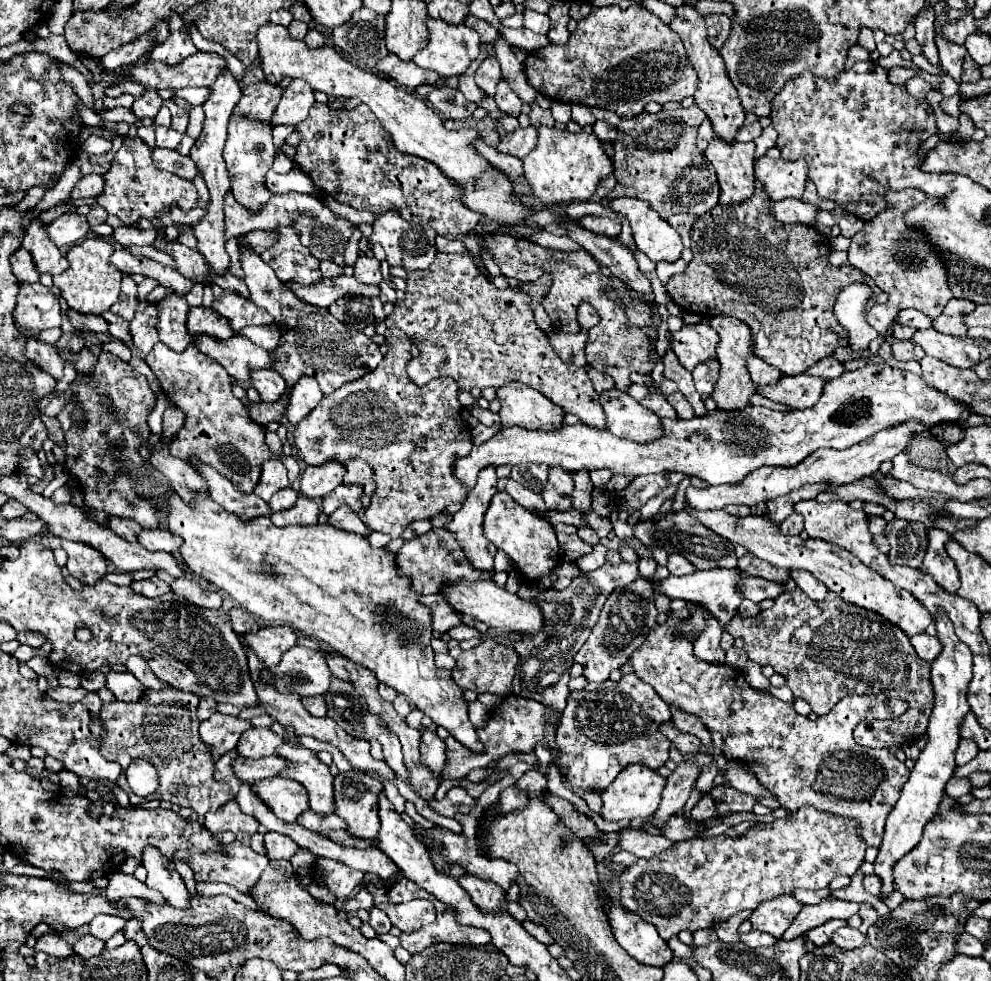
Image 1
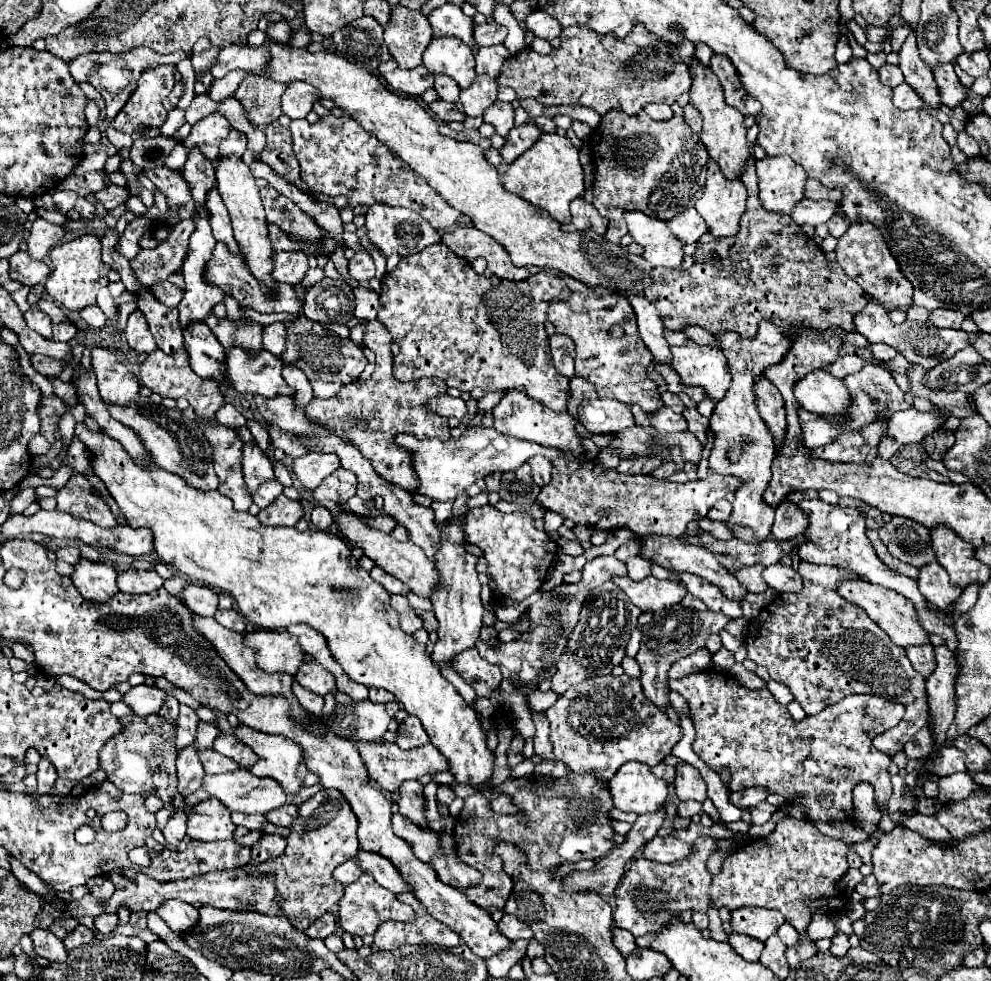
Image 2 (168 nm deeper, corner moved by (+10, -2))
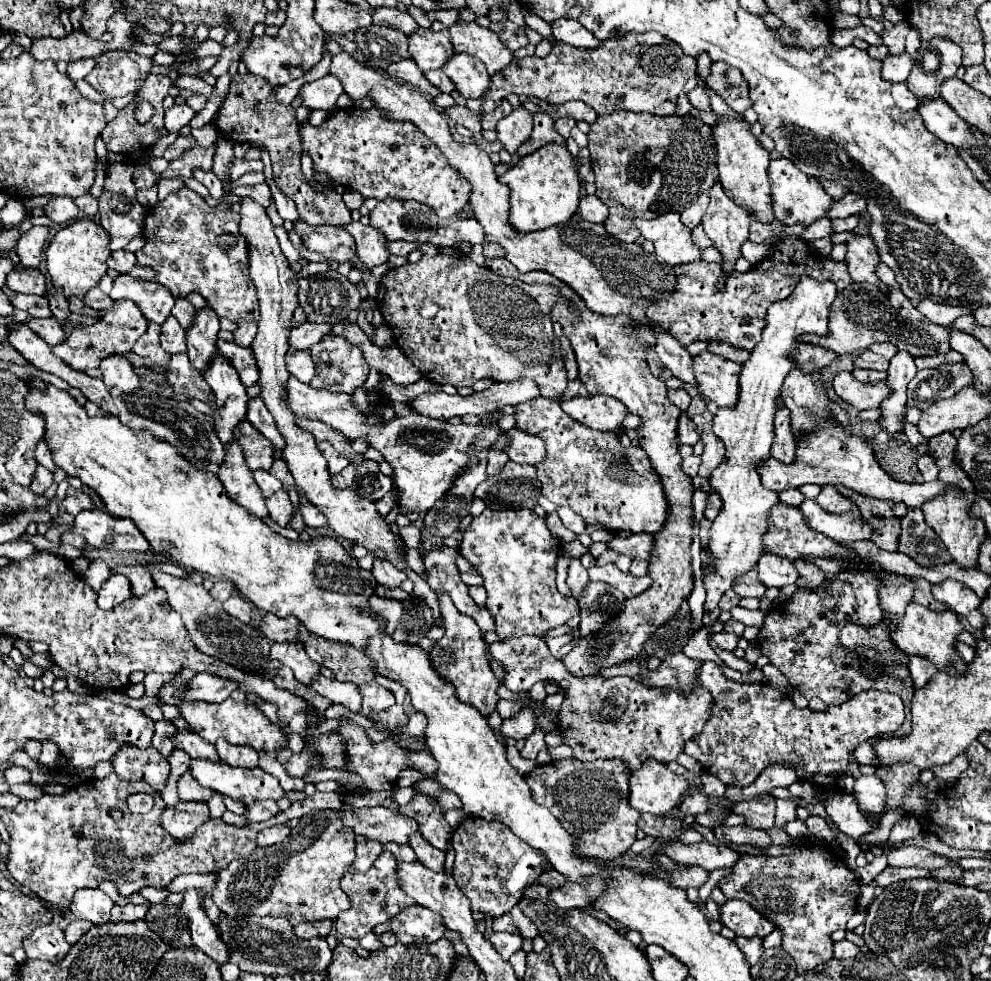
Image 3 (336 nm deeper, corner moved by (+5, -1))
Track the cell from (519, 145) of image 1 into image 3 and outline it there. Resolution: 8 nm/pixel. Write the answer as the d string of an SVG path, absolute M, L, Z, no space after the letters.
M536 113L536 115L534 115L534 131L532 131L530 139L520 145L518 155L524 157L524 155L528 155L528 153L534 153L538 147L542 147L542 145L546 145L546 143L566 145L566 139L556 131L554 119L552 119L548 113Z

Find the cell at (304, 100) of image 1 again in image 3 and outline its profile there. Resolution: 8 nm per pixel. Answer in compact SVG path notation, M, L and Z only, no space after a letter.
M326 75L324 79L318 79L314 83L306 83L300 89L302 105L310 109L322 109L322 111L332 111L336 105L336 99L344 93L342 83L334 75Z

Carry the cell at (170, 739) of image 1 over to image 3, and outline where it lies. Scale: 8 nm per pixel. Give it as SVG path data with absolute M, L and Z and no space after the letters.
M126 745L114 755L112 763L118 777L128 781L146 781L154 791L160 791L170 775L168 761L152 747L136 749Z

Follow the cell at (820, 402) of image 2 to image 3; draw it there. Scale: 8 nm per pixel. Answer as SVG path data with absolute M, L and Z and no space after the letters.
M844 371L834 377L834 391L836 395L846 403L852 405L854 409L876 409L880 403L890 397L890 387L886 381L880 383L862 383L852 377L852 373Z

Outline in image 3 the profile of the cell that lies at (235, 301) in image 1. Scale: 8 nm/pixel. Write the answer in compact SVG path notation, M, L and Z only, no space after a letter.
M220 339L218 341L218 355L226 357L230 361L230 365L234 365L244 387L252 387L258 381L258 369L256 369L252 349L244 349L236 343L228 343L228 341Z

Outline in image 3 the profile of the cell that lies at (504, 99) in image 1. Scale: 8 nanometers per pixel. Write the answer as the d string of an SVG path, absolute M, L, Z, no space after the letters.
M514 109L508 117L504 117L502 121L498 121L496 125L496 133L498 139L502 141L504 149L508 153L516 153L516 149L530 137L532 133L532 113L528 113L526 109Z

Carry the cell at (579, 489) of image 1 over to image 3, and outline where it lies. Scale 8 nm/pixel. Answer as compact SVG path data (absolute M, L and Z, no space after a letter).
M574 379L574 381L568 383L566 393L562 395L562 401L568 401L568 399L572 399L572 397L586 397L586 395L588 395L588 391L586 391L586 387L582 385L582 381L580 381L580 379Z

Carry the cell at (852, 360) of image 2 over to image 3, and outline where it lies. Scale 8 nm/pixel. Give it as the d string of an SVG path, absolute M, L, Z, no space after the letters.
M864 351L860 357L854 359L854 367L862 367L862 369L876 369L876 371L886 371L888 359L882 359L880 355L872 353L872 351Z

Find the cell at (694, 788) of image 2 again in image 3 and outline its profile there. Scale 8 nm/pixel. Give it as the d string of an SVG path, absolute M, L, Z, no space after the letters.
M692 793L688 799L680 803L680 811L684 815L698 815L708 811L708 797L704 793Z

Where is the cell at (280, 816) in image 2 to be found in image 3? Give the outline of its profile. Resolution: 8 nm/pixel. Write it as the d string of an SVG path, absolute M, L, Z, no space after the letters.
M258 801L254 805L246 807L244 817L248 821L266 821L278 813L278 805L274 801Z

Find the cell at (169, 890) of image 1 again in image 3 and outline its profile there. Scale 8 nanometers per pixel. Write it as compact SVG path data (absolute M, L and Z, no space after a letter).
M186 891L184 901L180 905L180 911L190 919L190 935L194 945L204 951L214 963L224 965L230 959L230 951L226 949L226 943L222 937L218 937L216 927L208 919L208 915L202 911L198 903L198 893L196 891Z

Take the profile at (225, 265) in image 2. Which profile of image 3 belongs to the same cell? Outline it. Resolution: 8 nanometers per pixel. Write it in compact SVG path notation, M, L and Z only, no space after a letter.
M188 187L170 193L168 199L158 201L150 215L146 215L146 243L140 251L134 253L138 265L152 267L156 271L156 283L170 289L174 297L184 299L190 293L198 293L208 301L210 309L214 309L218 317L226 317L230 321L258 321L258 299L250 275L246 273L246 241L242 241L242 233L238 233L238 217L240 215L234 211L220 211L218 207L210 207L198 193Z

